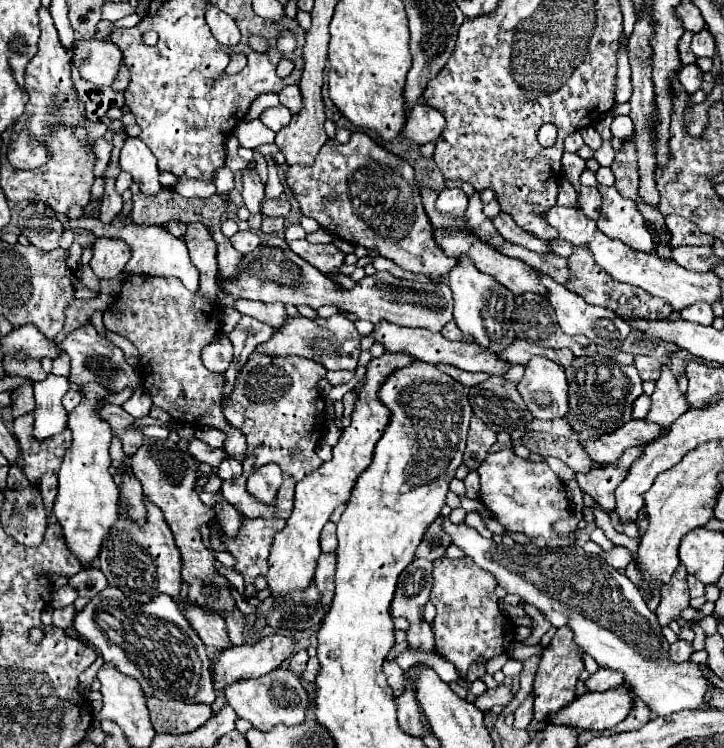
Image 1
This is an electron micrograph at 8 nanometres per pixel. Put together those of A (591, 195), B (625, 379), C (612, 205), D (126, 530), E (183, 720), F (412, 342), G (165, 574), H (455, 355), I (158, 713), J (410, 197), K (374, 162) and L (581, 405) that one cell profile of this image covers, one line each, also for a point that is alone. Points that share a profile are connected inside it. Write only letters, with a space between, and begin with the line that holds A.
A
B L
C
D G
E I
F H
J K

